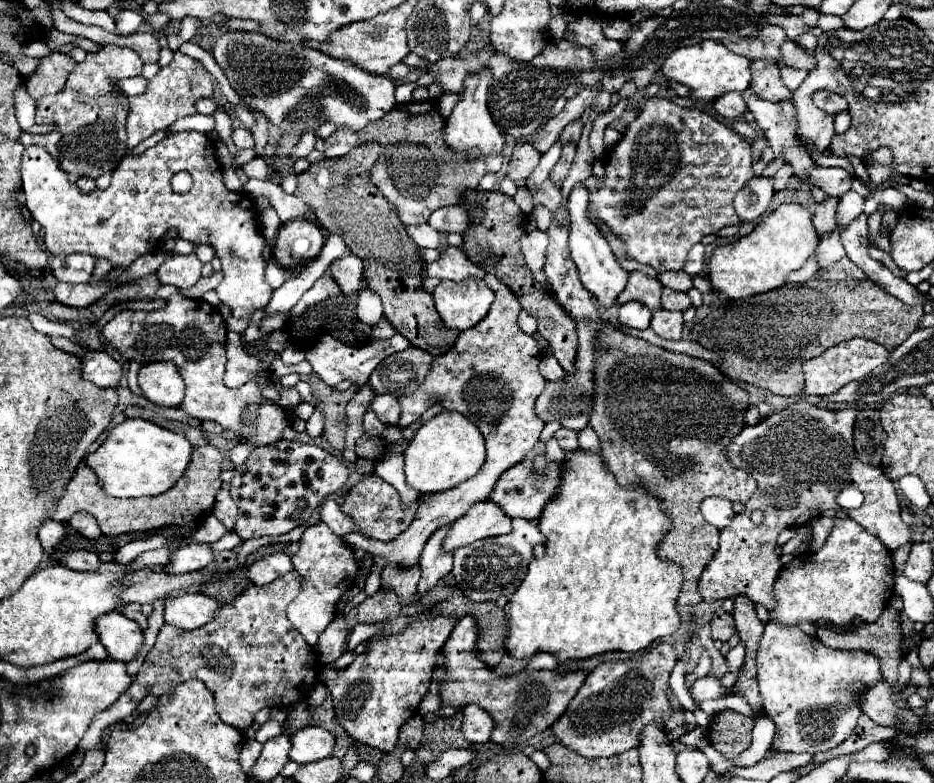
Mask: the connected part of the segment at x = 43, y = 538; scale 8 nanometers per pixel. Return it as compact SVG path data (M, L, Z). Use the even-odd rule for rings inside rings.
M45 520L41 526L39 526L39 542L45 550L51 550L59 538L63 538L63 524L61 522L55 522L55 520Z

